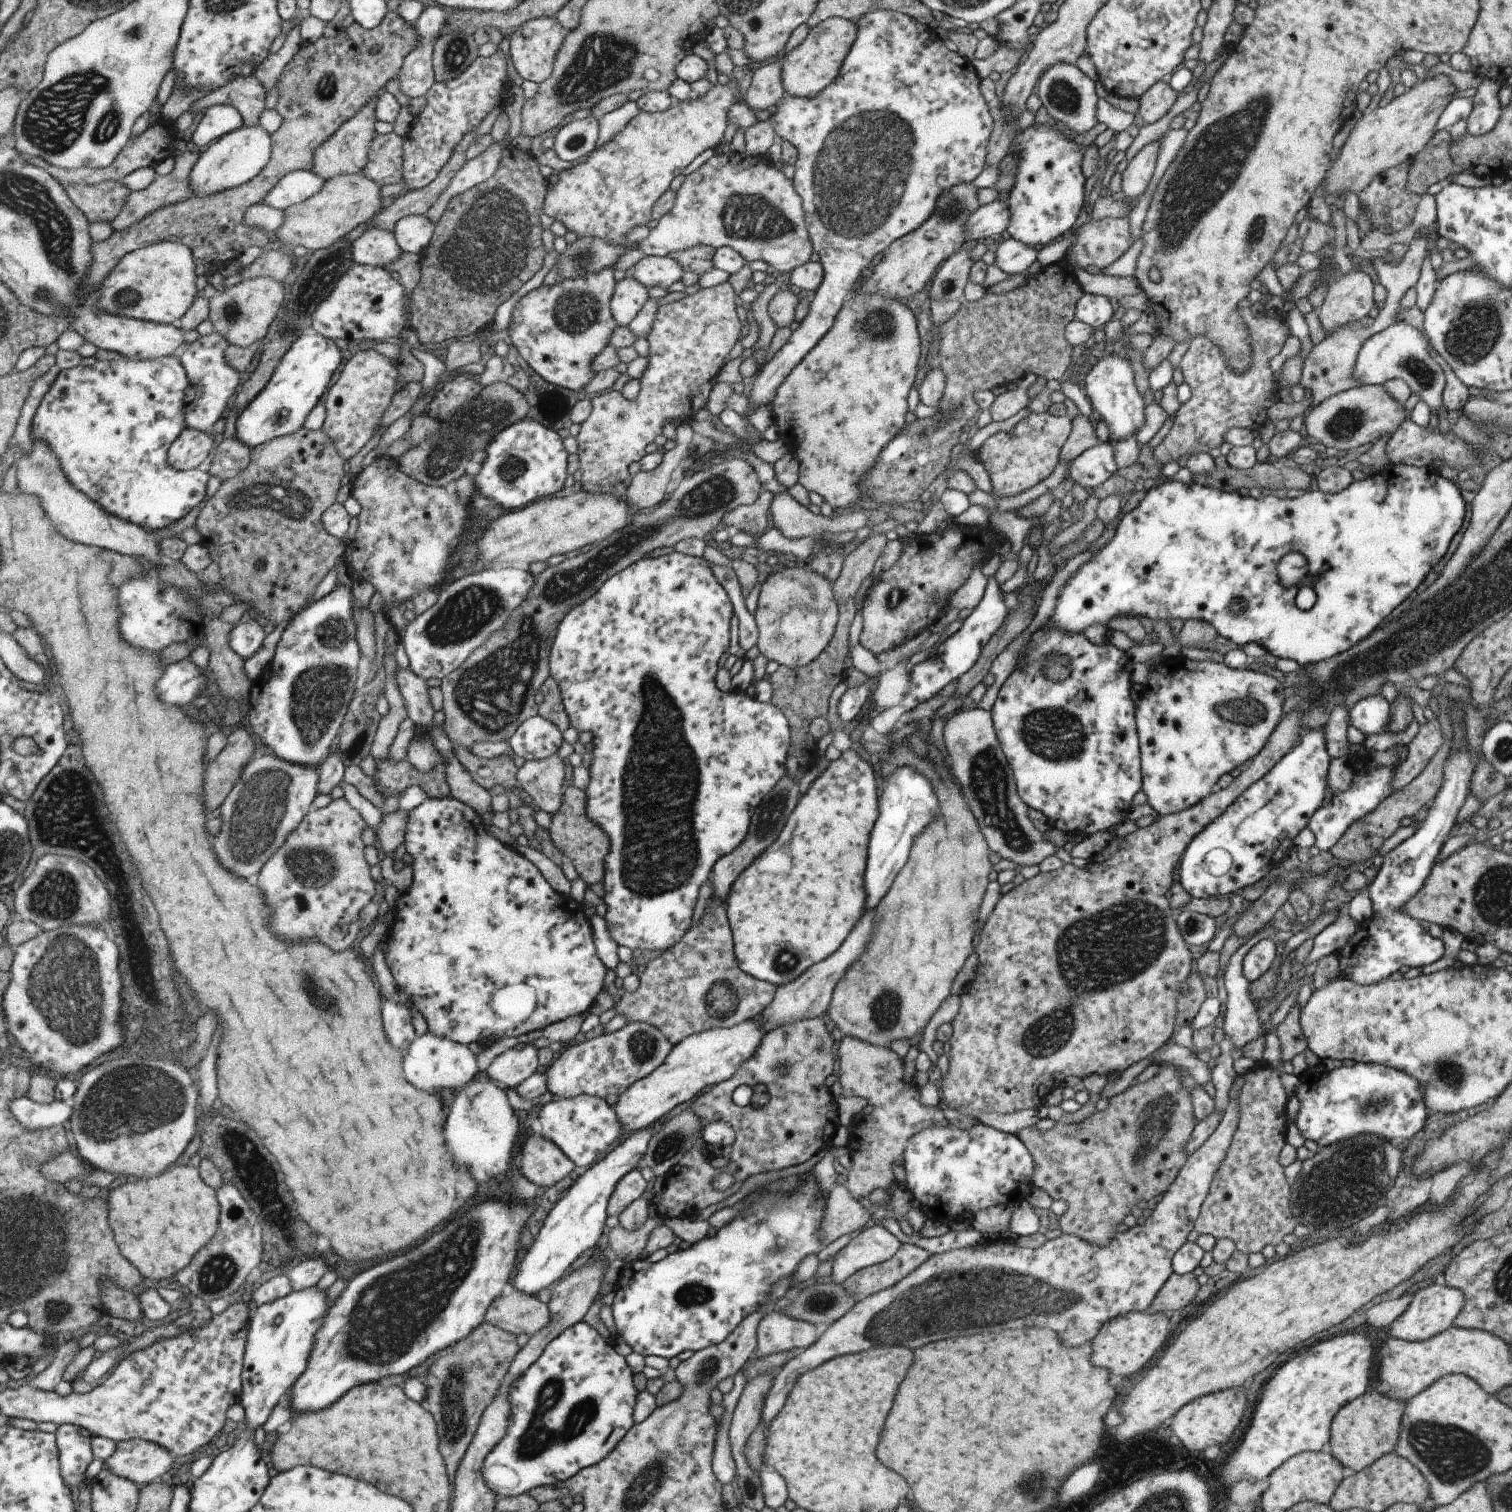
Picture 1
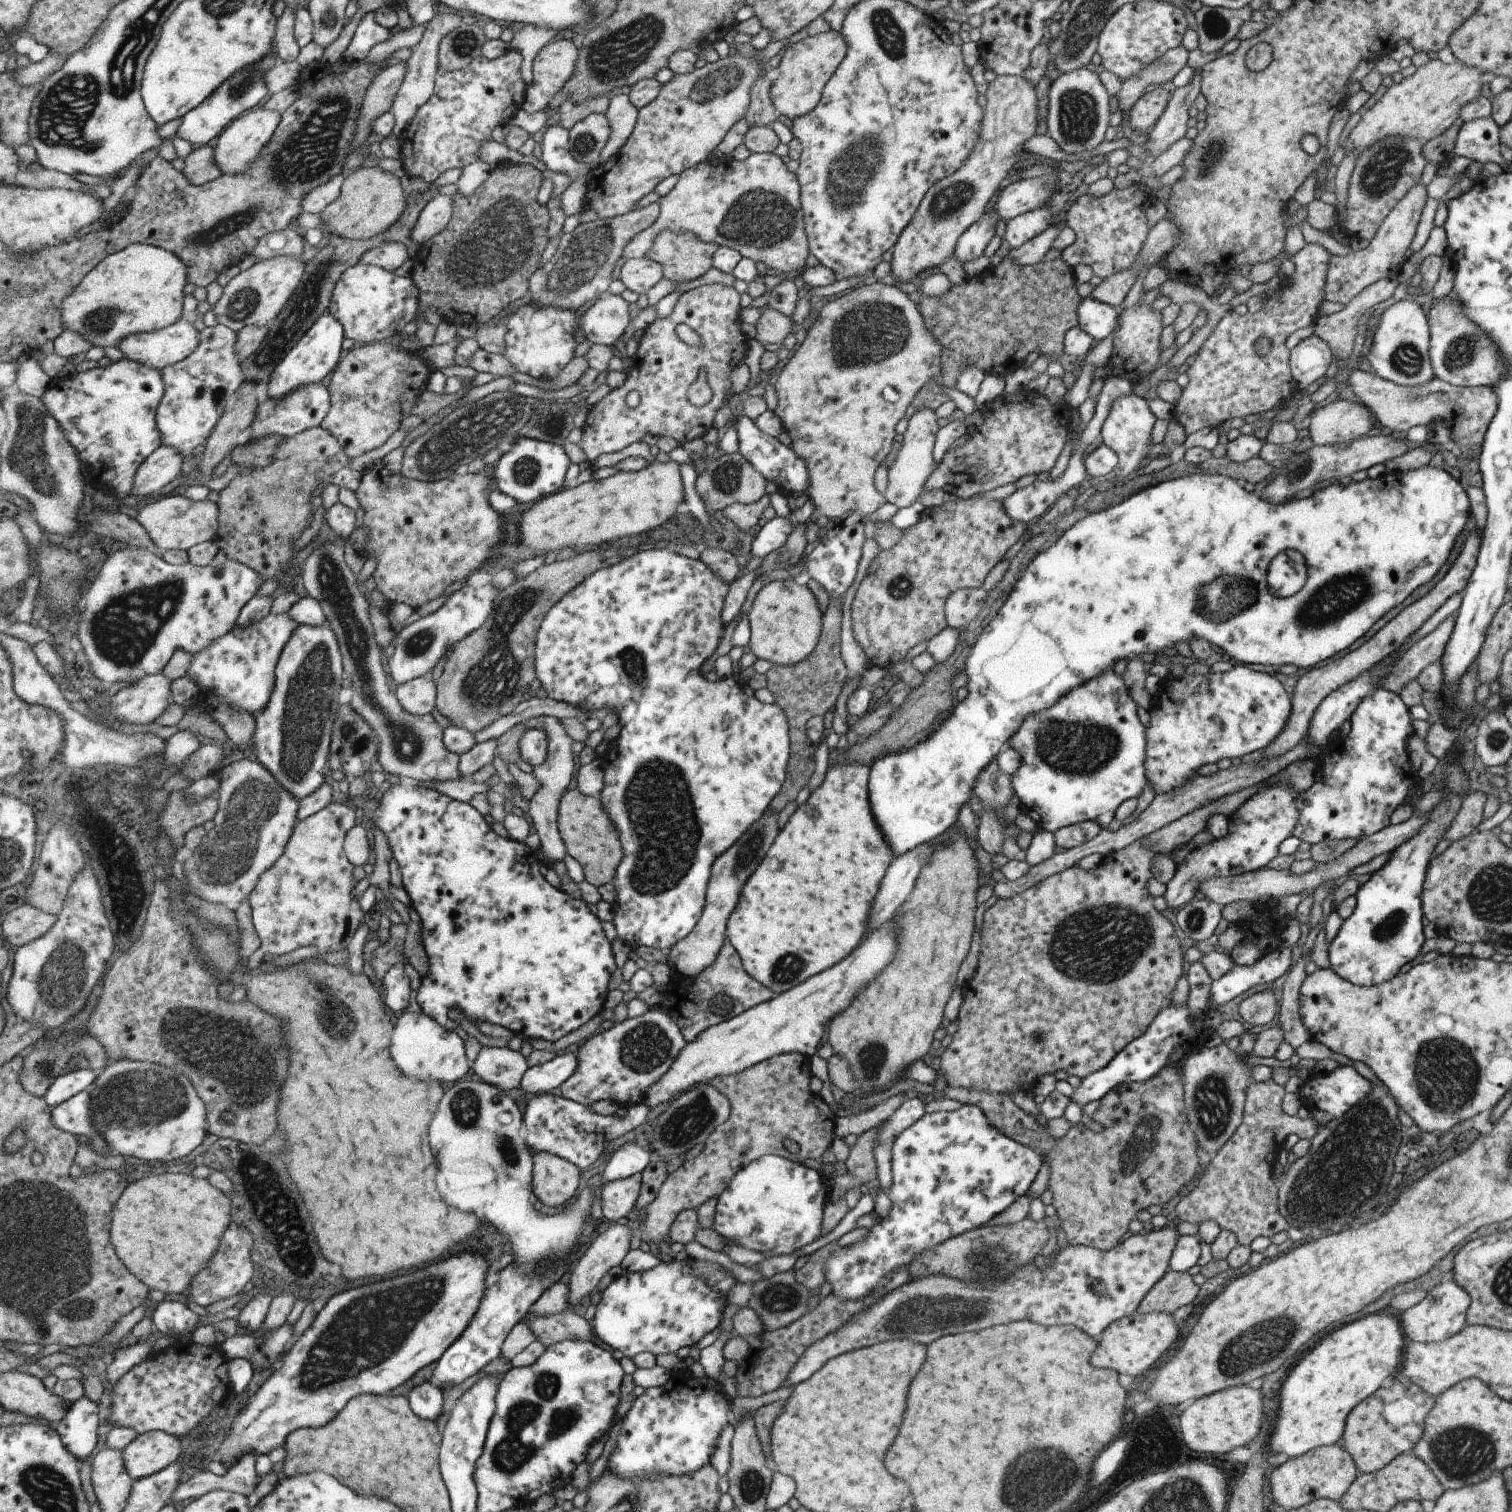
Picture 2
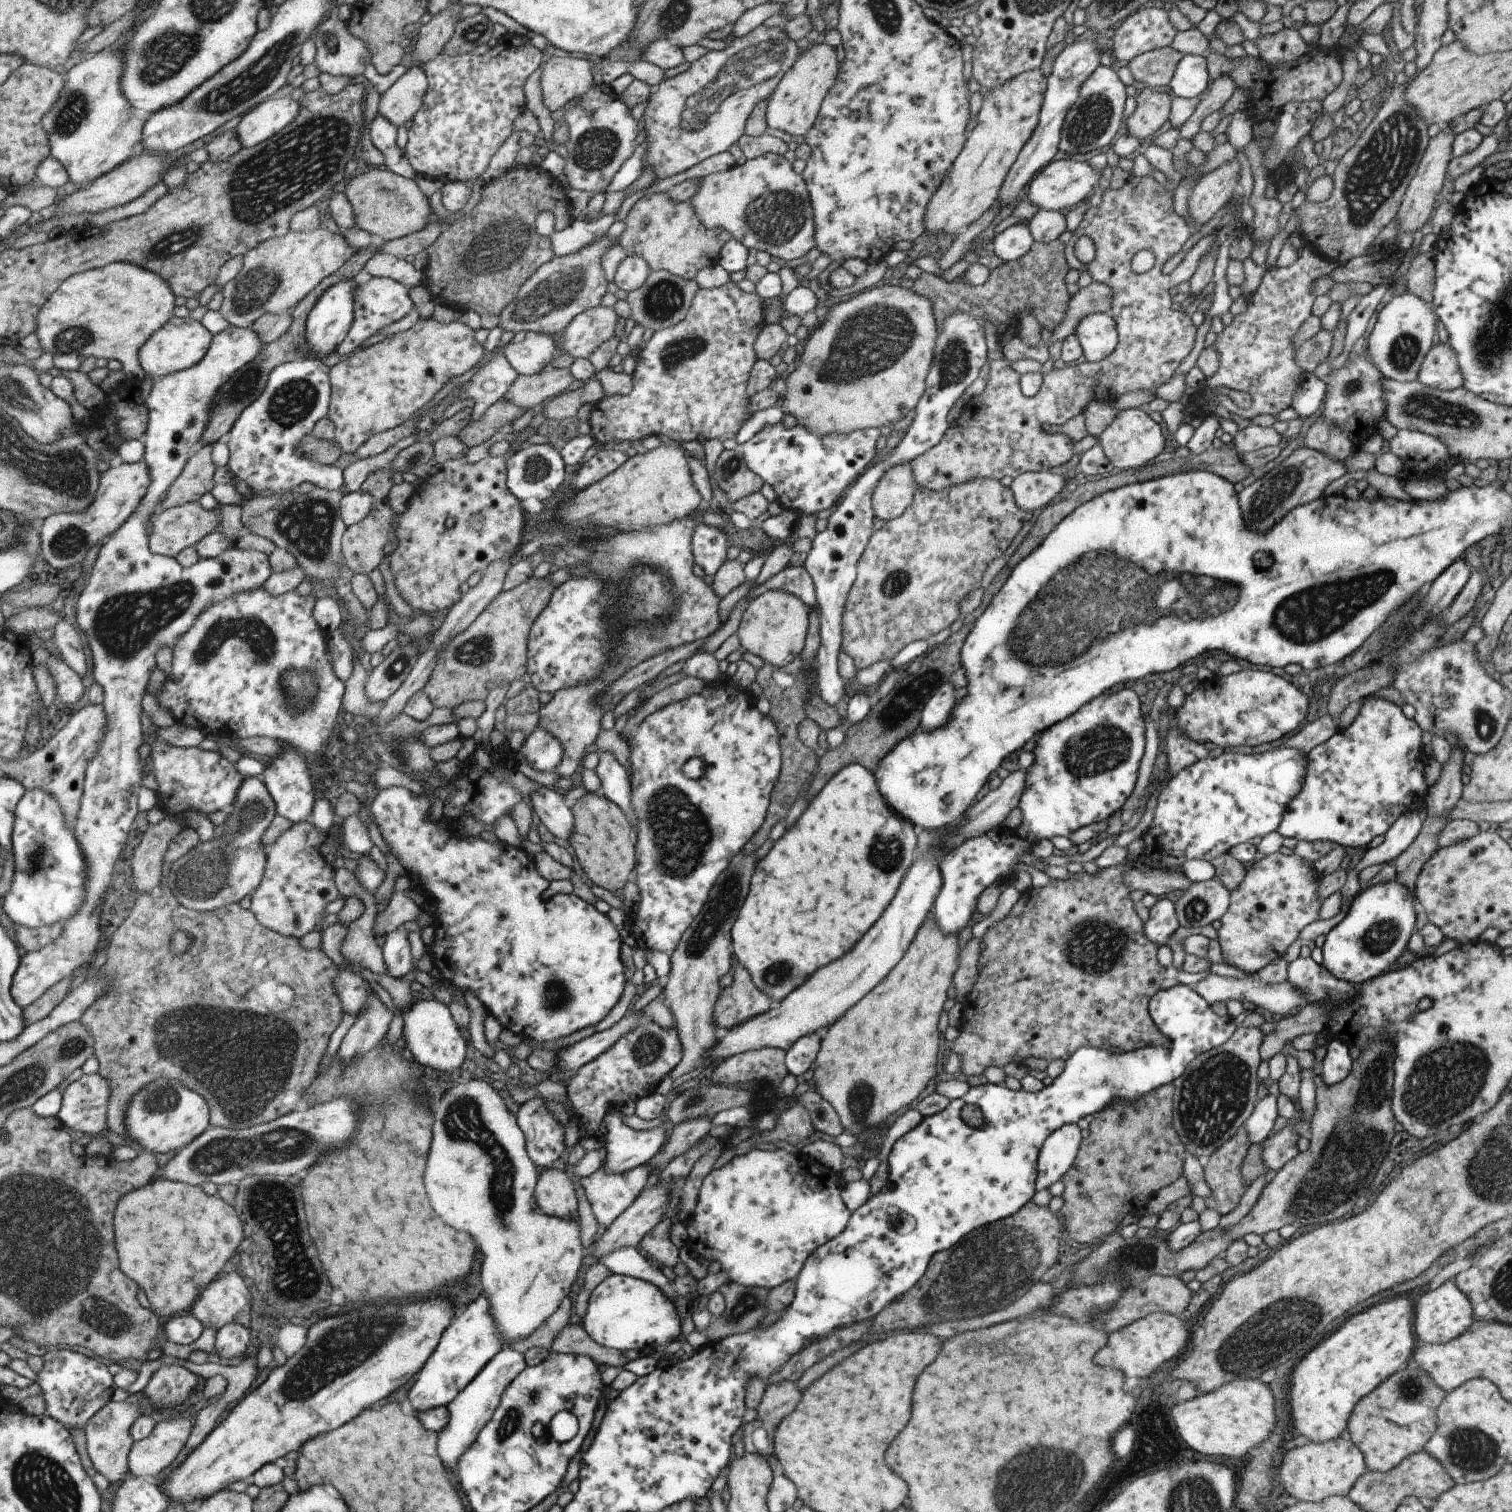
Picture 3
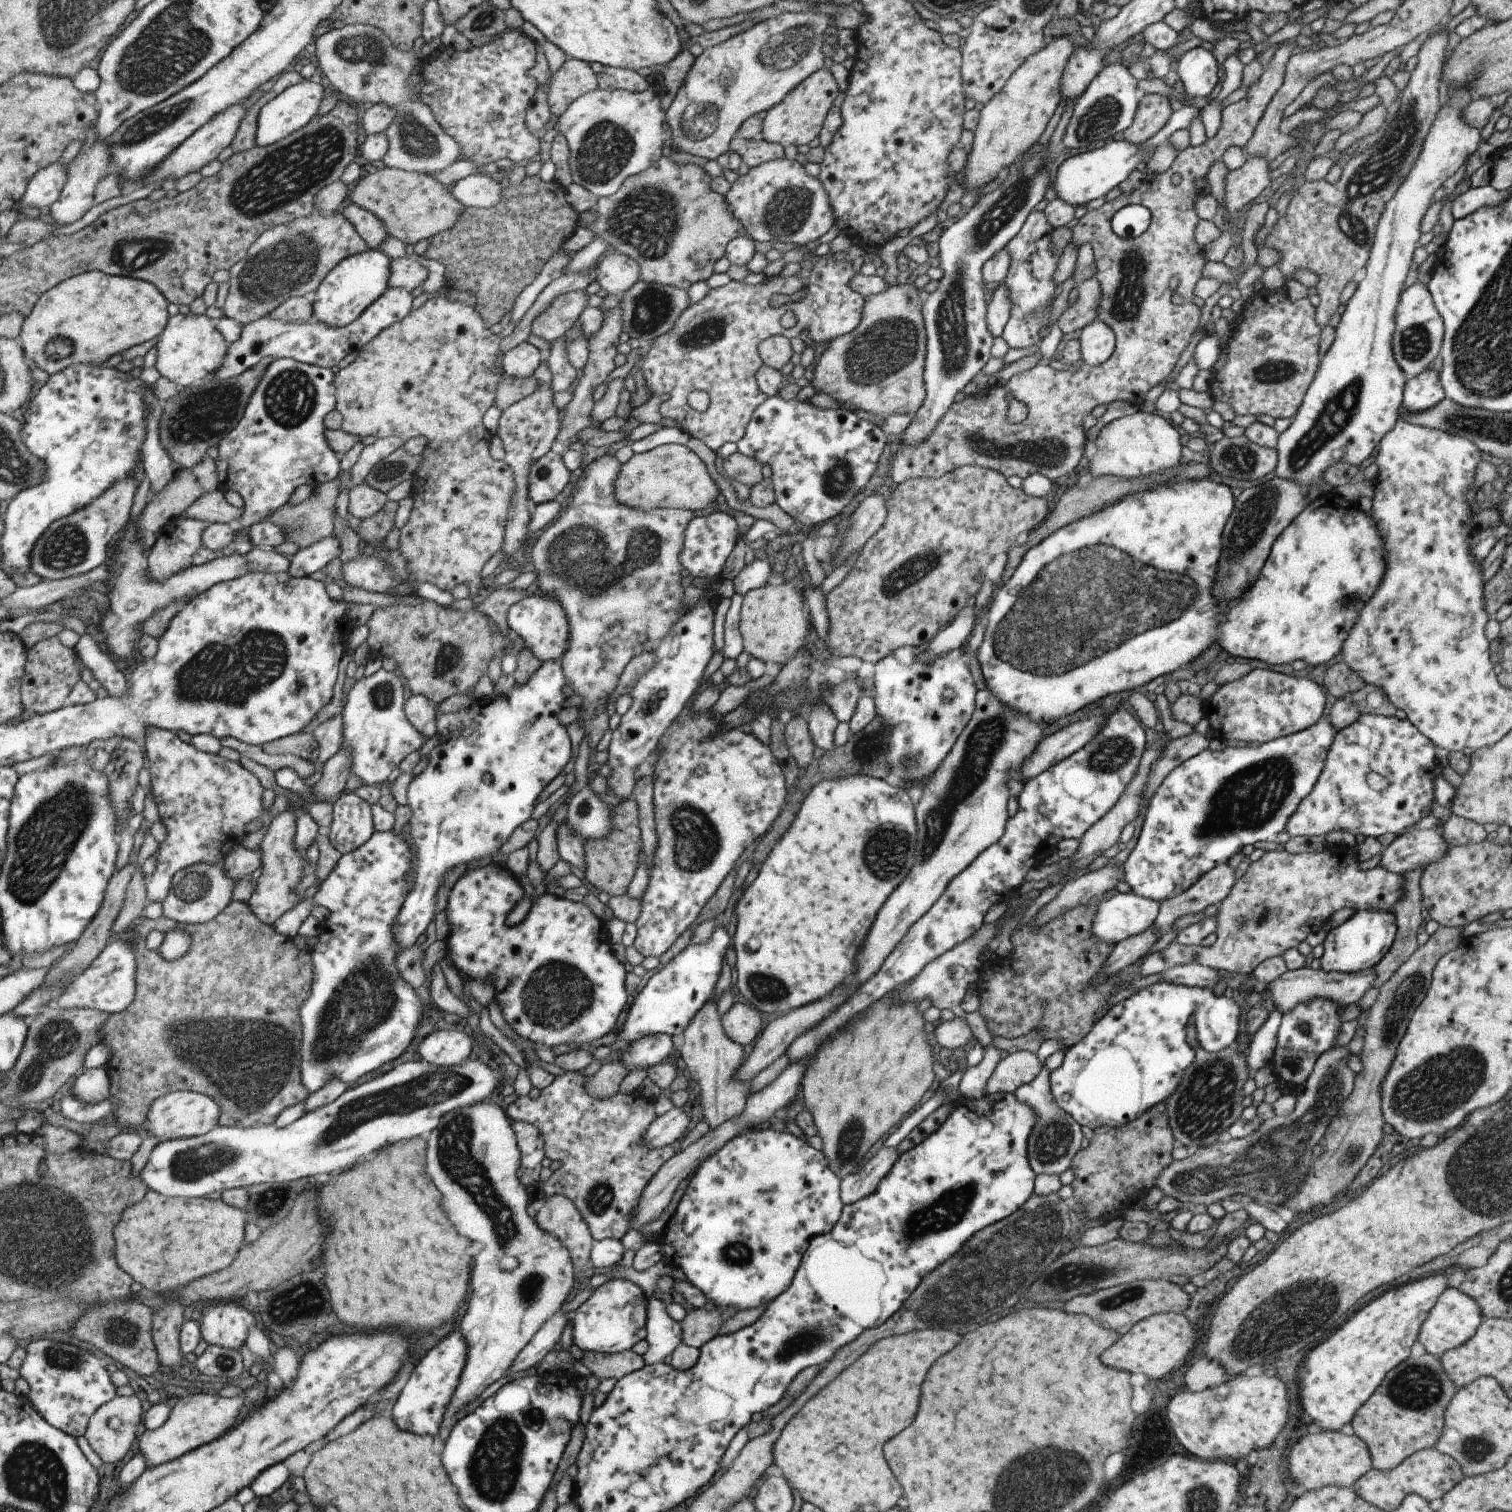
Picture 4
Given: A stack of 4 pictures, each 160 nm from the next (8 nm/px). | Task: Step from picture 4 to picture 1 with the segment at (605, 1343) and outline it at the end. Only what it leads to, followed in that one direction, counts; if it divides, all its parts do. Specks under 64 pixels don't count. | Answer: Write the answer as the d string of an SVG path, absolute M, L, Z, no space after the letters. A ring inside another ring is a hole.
M811 1173L789 1192L767 1192L761 1200L755 1200L755 1206L747 1206L743 1216L733 1218L723 1228L712 1230L685 1250L678 1249L653 1264L643 1258L625 1263L610 1305L617 1344L622 1350L641 1357L655 1356L668 1361L684 1351L693 1354L723 1342L747 1314L752 1314L767 1300L777 1280L795 1273L806 1254L818 1254L824 1248L817 1238L817 1228L825 1216L827 1194L817 1190L817 1180Z

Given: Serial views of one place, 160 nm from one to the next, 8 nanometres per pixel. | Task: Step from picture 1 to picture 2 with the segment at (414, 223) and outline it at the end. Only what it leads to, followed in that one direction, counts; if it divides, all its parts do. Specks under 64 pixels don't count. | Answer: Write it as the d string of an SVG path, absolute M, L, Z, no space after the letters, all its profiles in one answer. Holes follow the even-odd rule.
M437 195L420 214L419 220L412 228L410 238L418 245L438 235L450 223L454 214L454 198Z

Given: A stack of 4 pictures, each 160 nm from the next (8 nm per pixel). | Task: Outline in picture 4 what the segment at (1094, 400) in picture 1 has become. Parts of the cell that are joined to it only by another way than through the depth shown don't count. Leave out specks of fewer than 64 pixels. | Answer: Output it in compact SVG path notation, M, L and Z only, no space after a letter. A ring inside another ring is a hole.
M1140 410L1113 419L1099 431L1094 440L1095 454L1086 464L1089 472L1098 476L1132 478L1150 474L1165 476L1166 470L1178 463L1181 450L1179 434L1173 427L1173 424L1167 423L1163 418Z

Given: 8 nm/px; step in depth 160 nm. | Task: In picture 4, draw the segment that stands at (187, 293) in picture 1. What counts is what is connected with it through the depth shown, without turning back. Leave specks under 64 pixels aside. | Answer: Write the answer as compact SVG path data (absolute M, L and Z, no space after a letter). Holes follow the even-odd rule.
M100 270L85 271L48 290L24 321L19 341L30 362L49 375L80 364L101 365L117 354L127 354L133 347L146 346L159 338L172 315L168 298L157 285L137 277L112 275Z

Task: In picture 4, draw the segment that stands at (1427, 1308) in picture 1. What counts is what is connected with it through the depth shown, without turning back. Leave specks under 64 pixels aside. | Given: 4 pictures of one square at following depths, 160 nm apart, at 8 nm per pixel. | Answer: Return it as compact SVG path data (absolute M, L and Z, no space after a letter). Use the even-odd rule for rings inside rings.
M1447 1287L1436 1298L1435 1304L1422 1322L1417 1339L1423 1344L1427 1353L1439 1358L1445 1351L1454 1349L1469 1340L1482 1320L1483 1317L1480 1315L1476 1302L1473 1302L1466 1294L1459 1292L1459 1289Z

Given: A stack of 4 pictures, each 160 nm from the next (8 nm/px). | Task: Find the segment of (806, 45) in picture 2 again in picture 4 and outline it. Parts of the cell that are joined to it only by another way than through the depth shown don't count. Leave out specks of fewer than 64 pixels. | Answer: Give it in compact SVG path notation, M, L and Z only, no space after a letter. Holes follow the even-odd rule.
M826 67L814 70L796 87L793 87L792 91L785 94L783 99L765 111L759 139L770 143L779 143L783 147L788 144L795 146L807 144L815 136L818 136L827 110L831 108L831 102L837 96L837 89L837 82Z

